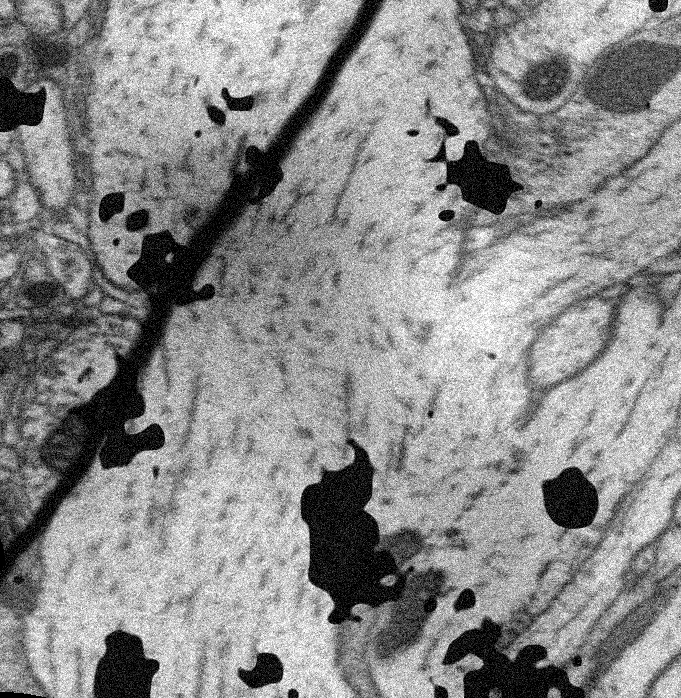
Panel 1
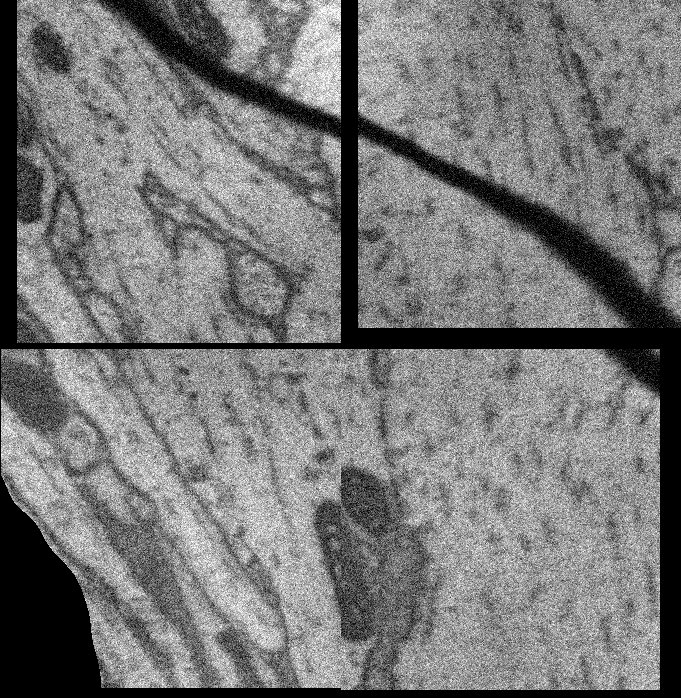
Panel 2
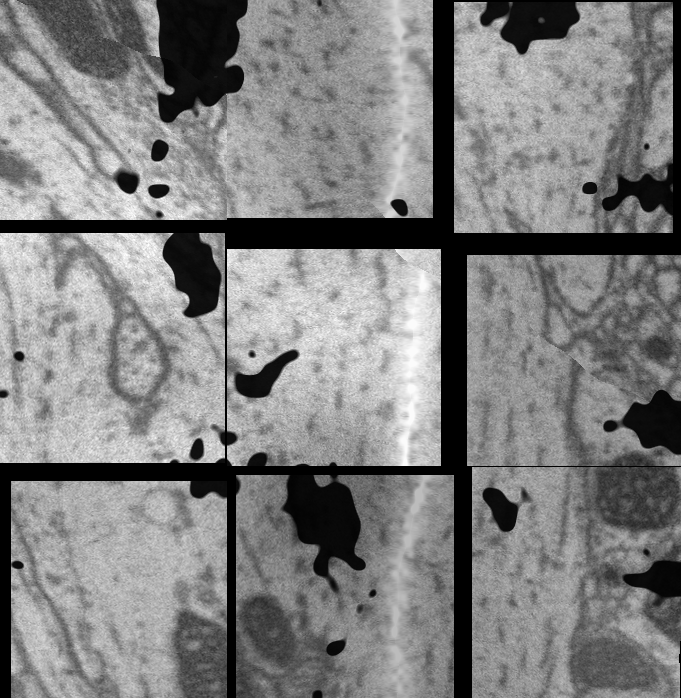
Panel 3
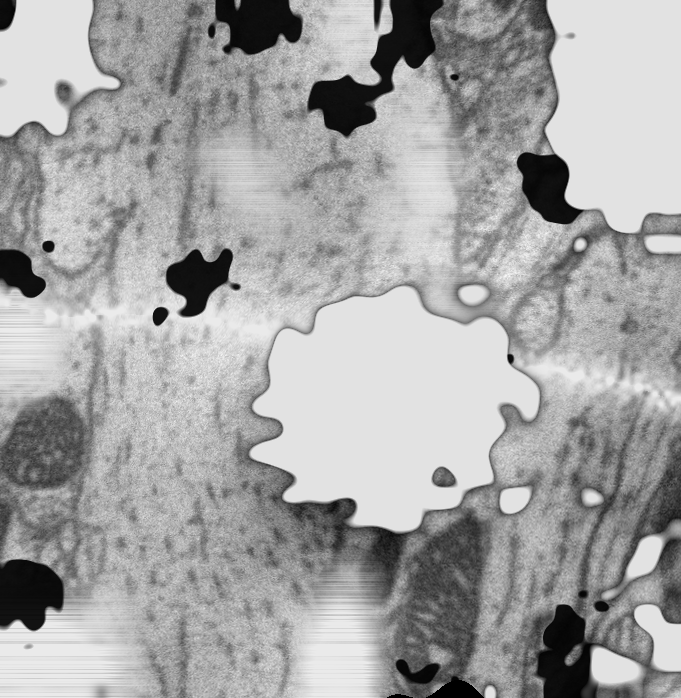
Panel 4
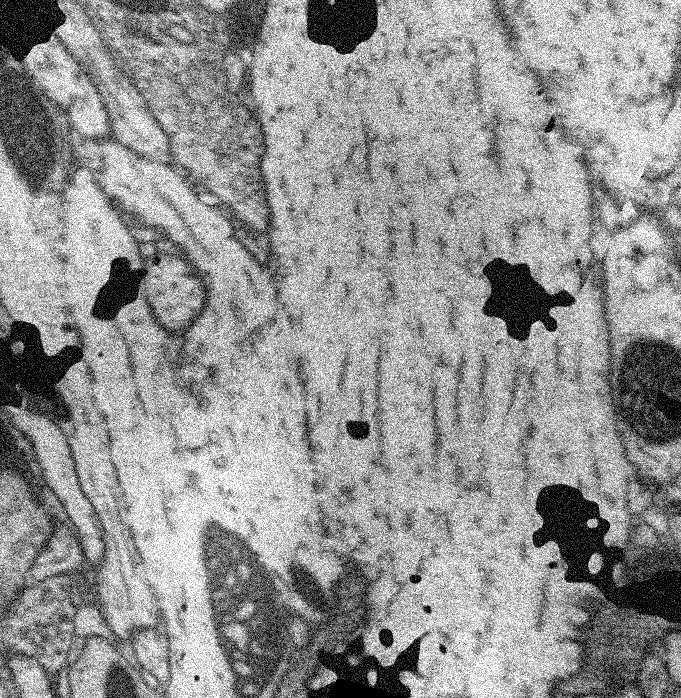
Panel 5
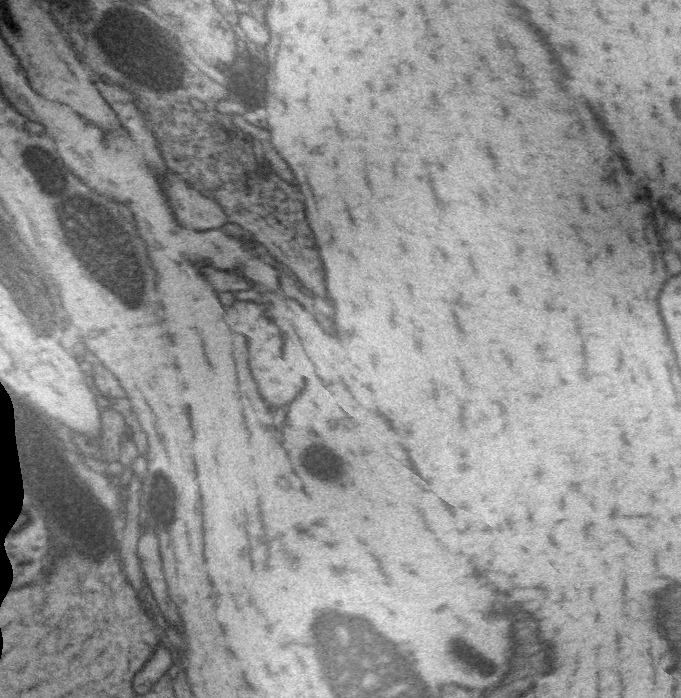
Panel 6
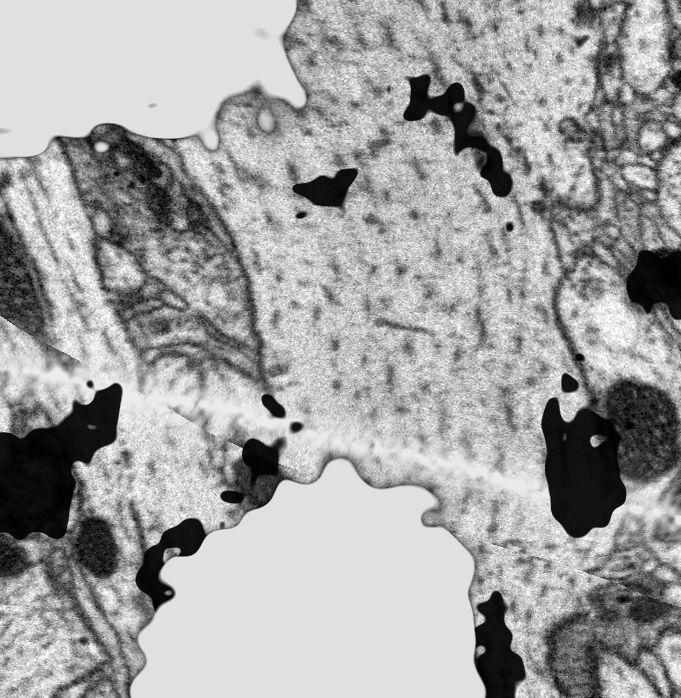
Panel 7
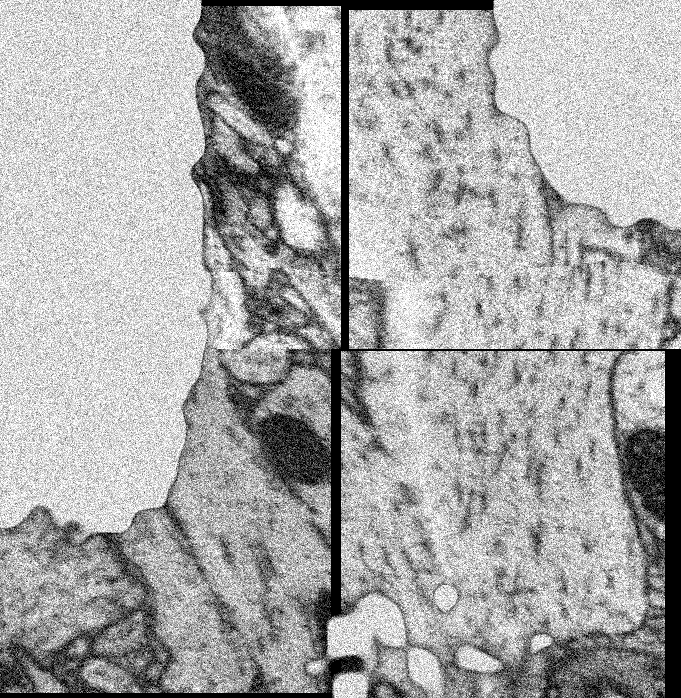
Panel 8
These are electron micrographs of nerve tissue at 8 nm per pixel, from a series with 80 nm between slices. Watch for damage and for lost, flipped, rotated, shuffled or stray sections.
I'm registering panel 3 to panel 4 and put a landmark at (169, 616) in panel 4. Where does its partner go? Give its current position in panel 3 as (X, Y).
(499, 662)

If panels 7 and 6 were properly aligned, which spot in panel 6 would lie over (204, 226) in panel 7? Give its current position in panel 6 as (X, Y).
(294, 191)

